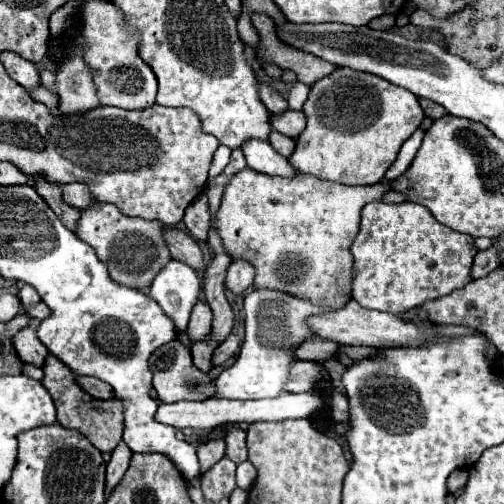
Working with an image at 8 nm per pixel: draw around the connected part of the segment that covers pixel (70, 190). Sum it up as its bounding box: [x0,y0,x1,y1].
[62,183,92,211]

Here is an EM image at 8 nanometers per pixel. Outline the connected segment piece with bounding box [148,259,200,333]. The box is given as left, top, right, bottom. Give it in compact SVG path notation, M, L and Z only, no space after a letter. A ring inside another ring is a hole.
M172 259L154 277L148 295L156 299L156 303L166 311L168 317L172 317L178 333L184 333L198 293L200 279L196 271L186 263Z

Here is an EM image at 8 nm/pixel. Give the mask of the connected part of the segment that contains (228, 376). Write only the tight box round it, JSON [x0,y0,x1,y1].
[216,289,330,399]

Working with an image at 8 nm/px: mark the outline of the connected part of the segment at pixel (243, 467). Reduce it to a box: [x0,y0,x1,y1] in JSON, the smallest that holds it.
[236,461,256,491]

